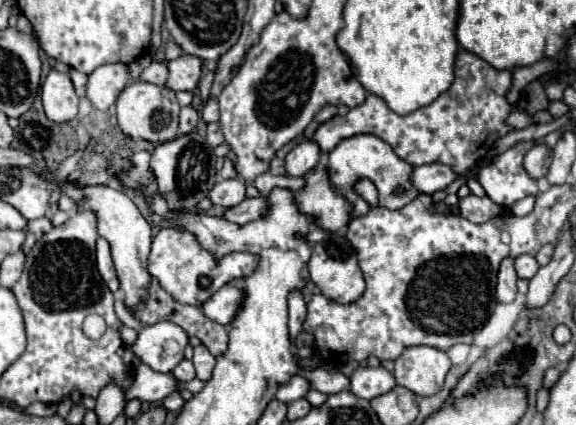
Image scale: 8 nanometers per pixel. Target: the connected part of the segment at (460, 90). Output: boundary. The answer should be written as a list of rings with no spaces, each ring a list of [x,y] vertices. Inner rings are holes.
[[[465,49],[459,51],[455,61],[455,81],[453,85],[439,95],[431,105],[425,105],[409,115],[397,115],[387,107],[387,103],[377,95],[367,95],[365,103],[349,109],[345,117],[333,117],[325,121],[311,137],[321,149],[321,153],[329,153],[337,147],[339,141],[359,135],[371,133],[381,137],[385,143],[393,147],[393,151],[411,165],[425,163],[443,163],[453,169],[453,173],[461,175],[485,153],[491,145],[507,135],[511,127],[505,125],[507,115],[511,113],[511,103],[505,101],[505,93],[511,87],[511,71],[495,69],[475,53]]]

